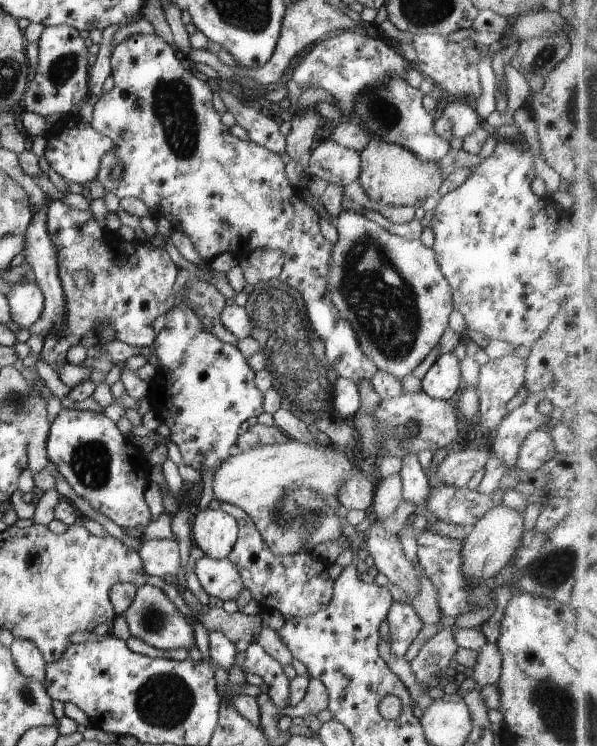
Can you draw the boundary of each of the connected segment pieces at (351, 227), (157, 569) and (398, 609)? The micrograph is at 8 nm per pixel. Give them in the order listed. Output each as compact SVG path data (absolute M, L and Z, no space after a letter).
M344 210L332 224L338 232L338 240L332 247L328 287L330 298L346 322L350 322L358 334L362 352L374 362L376 368L396 376L398 380L414 372L414 369L439 344L448 328L450 313L454 310L452 289L442 274L433 248L426 248L420 239L406 240L393 235L368 220L363 214Z
M152 538L152 540L141 539L140 560L144 572L148 576L164 577L170 574L174 577L180 572L180 549L178 542L172 539Z
M393 600L387 620L390 631L390 648L394 656L404 656L414 638L422 630L423 622L410 603Z

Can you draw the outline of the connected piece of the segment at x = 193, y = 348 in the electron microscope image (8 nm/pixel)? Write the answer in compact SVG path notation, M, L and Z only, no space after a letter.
M179 304L165 314L166 325L152 343L154 356L158 359L157 373L150 386L151 410L162 423L170 428L169 440L178 446L182 462L202 475L209 470L220 468L230 458L230 448L236 445L240 424L251 416L260 416L263 410L263 392L254 384L255 370L248 364L245 354L237 346L218 340L206 330L198 314Z

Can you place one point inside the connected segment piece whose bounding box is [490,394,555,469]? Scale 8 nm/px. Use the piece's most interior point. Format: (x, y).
(517, 424)

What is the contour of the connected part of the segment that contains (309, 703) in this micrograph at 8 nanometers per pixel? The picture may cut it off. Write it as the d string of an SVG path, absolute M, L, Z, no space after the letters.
M311 678L304 698L298 704L294 706L288 705L282 708L282 710L277 710L277 712L281 717L301 716L305 718L311 715L316 716L318 712L322 712L322 710L327 708L328 702L328 693L322 681Z

